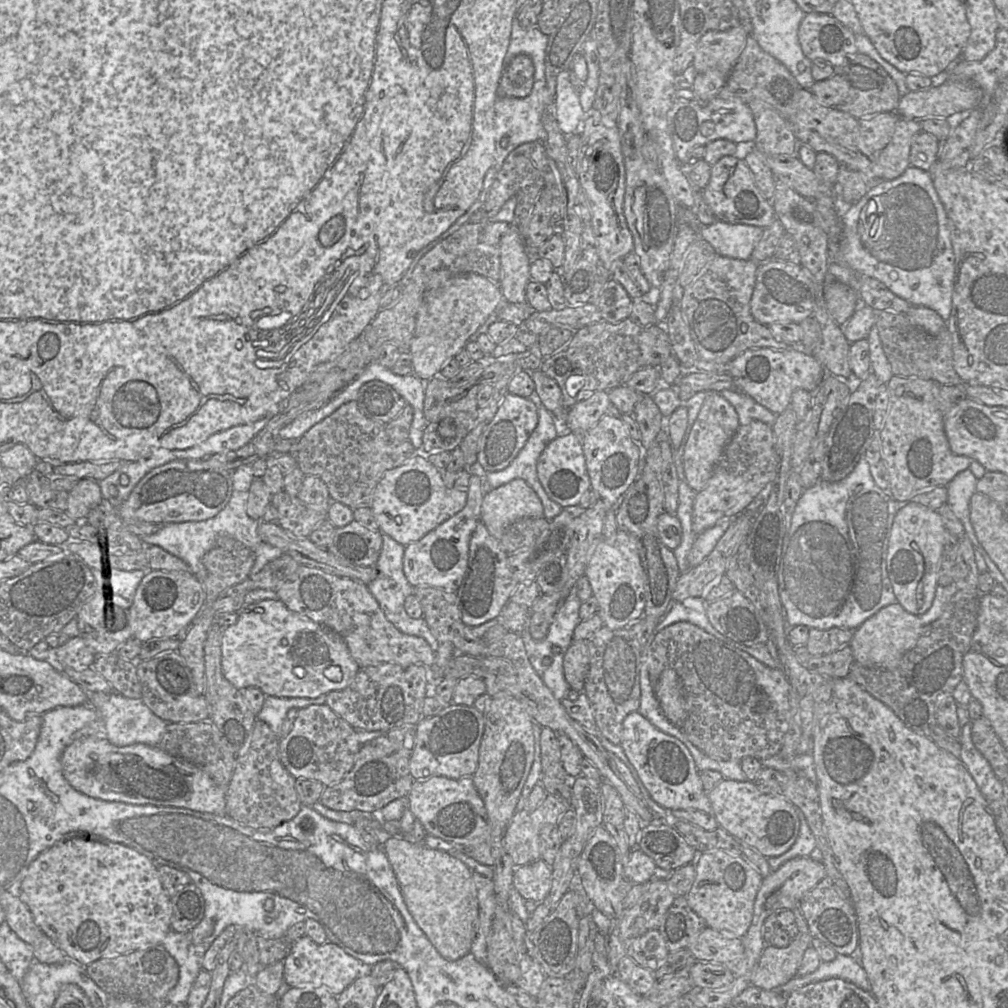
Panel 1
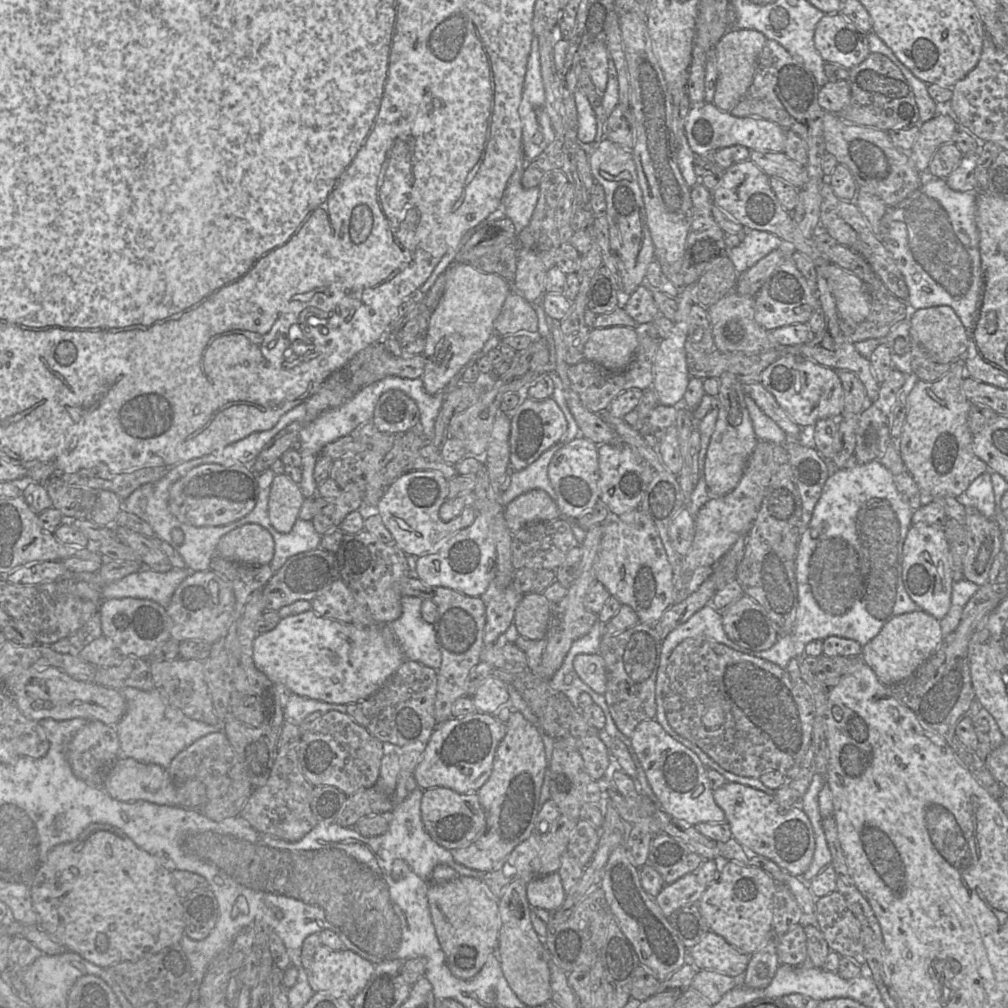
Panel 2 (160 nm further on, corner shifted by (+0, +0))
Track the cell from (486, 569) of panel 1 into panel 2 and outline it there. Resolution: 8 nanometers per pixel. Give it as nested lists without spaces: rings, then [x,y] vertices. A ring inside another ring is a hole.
[[[494,580],[489,584],[480,597],[486,607],[485,645],[494,644],[513,624],[515,610],[523,596],[513,584],[500,587]]]

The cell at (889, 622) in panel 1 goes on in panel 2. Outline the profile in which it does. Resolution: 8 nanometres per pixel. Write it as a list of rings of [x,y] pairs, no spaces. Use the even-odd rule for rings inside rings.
[[[919,610],[898,615],[862,647],[861,656],[879,681],[892,686],[910,677],[937,650],[944,638],[940,620]]]

